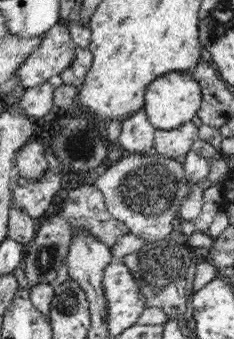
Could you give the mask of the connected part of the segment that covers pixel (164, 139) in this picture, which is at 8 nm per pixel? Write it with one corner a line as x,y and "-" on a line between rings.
188,121
172,130
155,131
153,150
166,158
181,159
190,152
190,146
196,140
198,140
198,127
192,121

